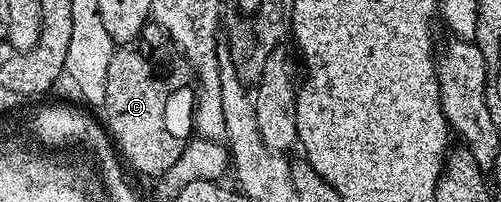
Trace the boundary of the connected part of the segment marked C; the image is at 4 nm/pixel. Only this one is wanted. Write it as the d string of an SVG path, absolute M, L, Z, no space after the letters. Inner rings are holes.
M148 22L138 40L130 46L116 47L109 62L109 78L105 78L101 120L118 155L141 175L161 177L177 158L181 158L188 137L175 132L171 125L171 115L175 112L171 99L190 84L192 87L191 67L159 24Z

